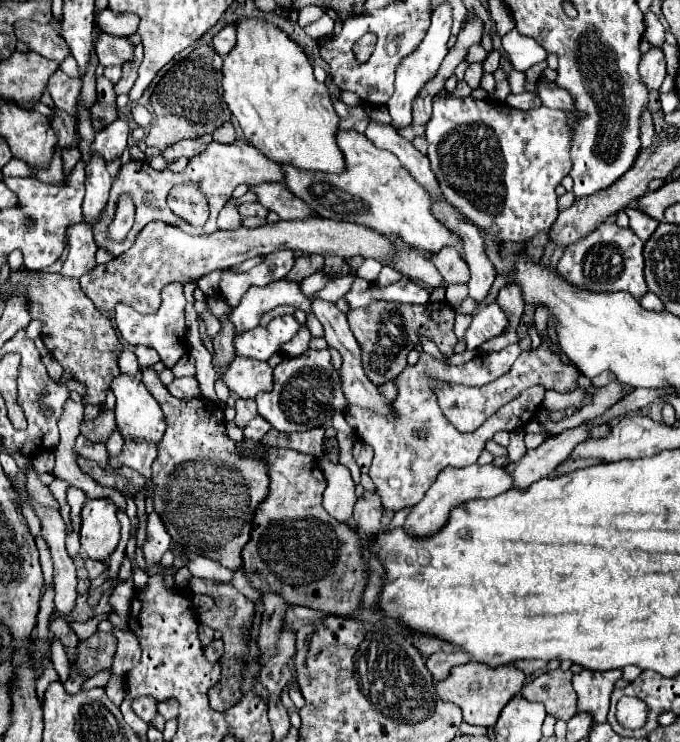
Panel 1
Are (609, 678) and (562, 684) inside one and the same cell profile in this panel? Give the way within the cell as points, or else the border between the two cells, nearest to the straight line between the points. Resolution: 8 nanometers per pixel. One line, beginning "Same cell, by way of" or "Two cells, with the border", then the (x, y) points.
Two cells, with the border (573, 674), (572, 683), (574, 691), (577, 695), (577, 708), (579, 712)

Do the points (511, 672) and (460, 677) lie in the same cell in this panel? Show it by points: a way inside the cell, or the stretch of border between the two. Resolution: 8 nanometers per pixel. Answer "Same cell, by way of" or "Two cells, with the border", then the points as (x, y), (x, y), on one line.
Same cell, by way of (486, 674)

